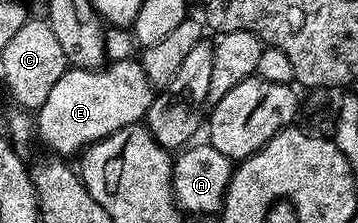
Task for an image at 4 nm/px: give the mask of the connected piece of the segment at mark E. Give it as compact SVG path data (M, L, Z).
M122 59L119 63L112 63L96 71L85 71L79 67L67 69L60 81L56 81L52 93L48 93L48 101L44 101L44 105L36 112L36 135L39 140L42 138L43 145L50 150L47 152L58 157L77 156L91 143L116 133L121 127L131 127L133 123L145 120L146 111L150 108L156 91L151 87L141 62L134 60L133 63L130 59Z

